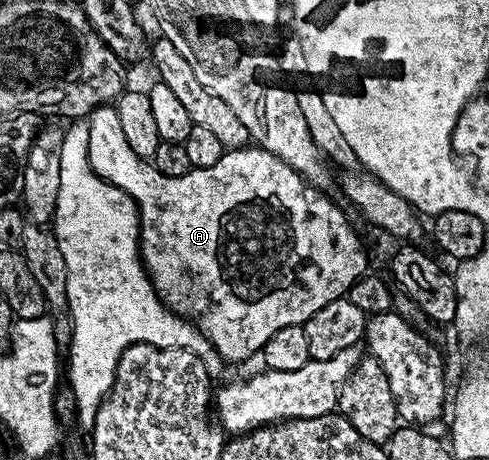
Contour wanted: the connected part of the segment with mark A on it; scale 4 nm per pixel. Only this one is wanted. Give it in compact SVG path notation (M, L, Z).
M116 105L100 106L96 112L88 115L89 124L89 167L104 182L117 186L127 196L133 198L141 215L141 260L149 278L153 282L159 300L168 310L181 318L188 318L198 330L208 338L209 343L217 350L217 355L226 363L245 362L252 354L260 355L265 348L265 339L275 336L279 328L304 326L319 308L327 308L329 301L348 295L350 288L370 269L369 258L365 255L365 246L359 235L353 231L349 218L328 197L328 193L319 191L310 182L305 181L295 168L288 166L279 156L261 149L256 144L249 144L244 149L230 149L211 168L194 168L187 176L163 176L148 158L135 156L131 144L123 136Z

